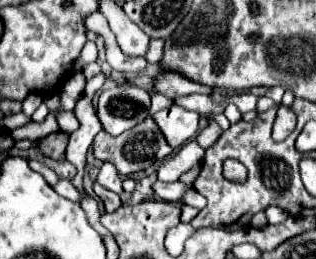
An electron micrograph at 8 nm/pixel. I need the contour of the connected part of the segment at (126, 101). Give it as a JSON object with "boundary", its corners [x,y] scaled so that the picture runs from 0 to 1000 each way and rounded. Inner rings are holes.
{"boundary":[[[377,317],[313,363],[307,448],[326,502],[370,525],[472,448],[472,363],[446,340],[396,340]]]}

